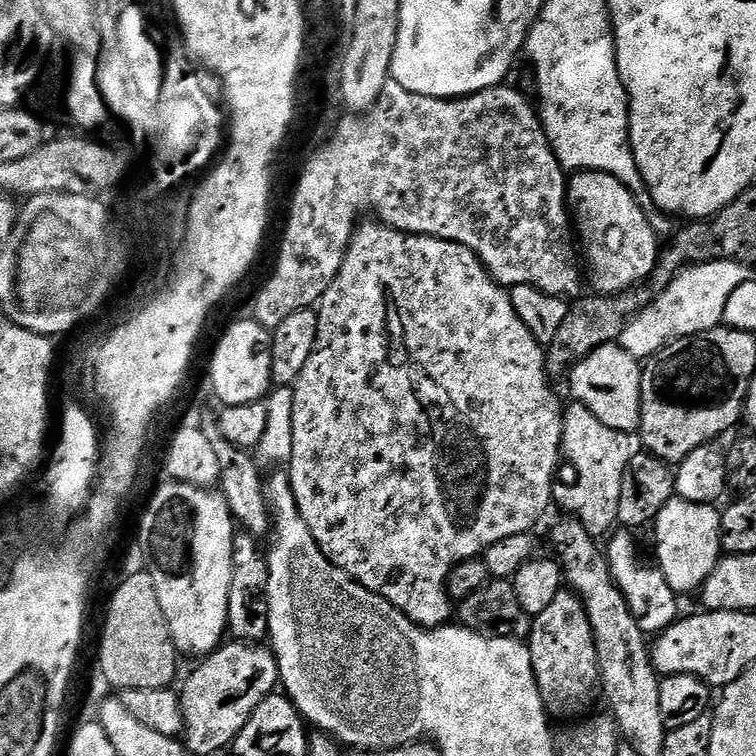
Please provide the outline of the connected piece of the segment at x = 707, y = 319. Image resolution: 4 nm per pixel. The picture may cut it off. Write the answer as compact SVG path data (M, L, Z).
M731 260L685 267L677 272L667 288L663 289L647 308L640 309L629 320L628 327L620 335L620 347L625 348L636 360L643 362L674 340L697 336L711 328L721 327L730 294L734 294L734 290L749 279L749 269Z

